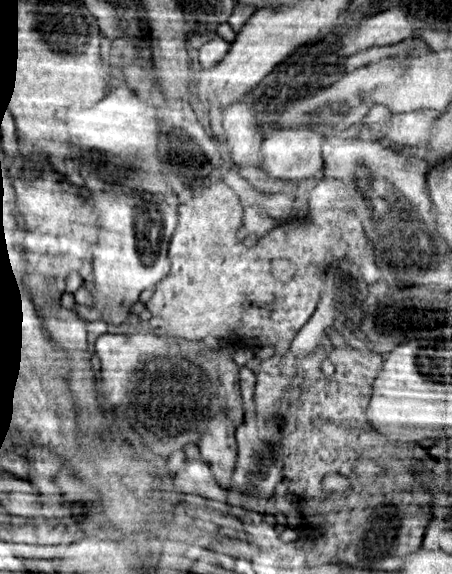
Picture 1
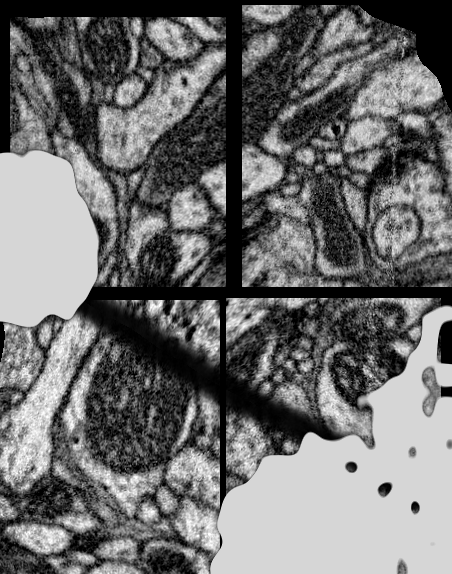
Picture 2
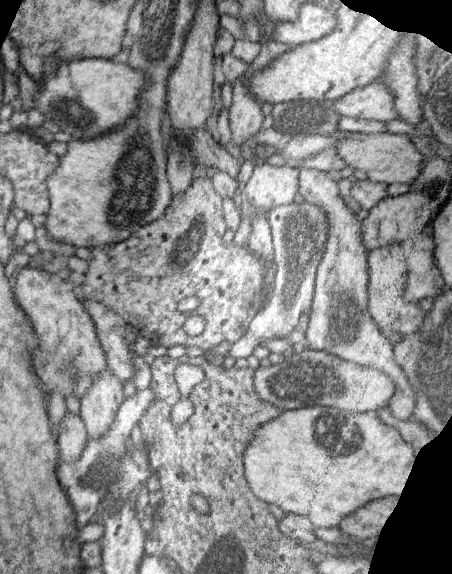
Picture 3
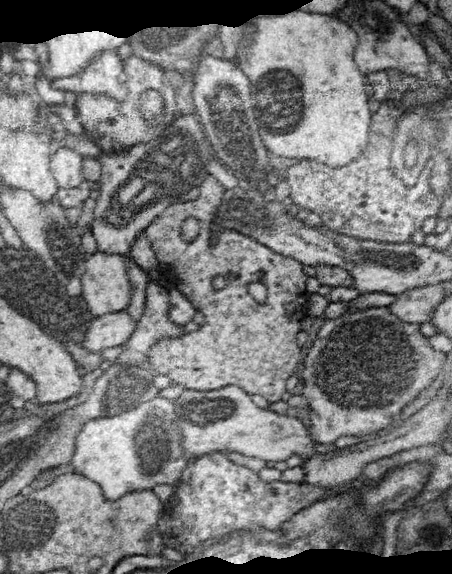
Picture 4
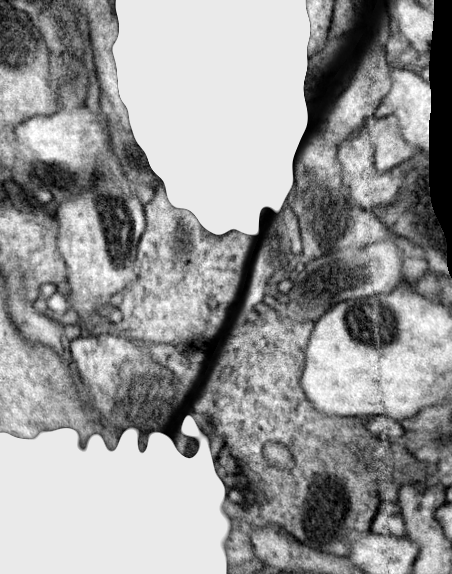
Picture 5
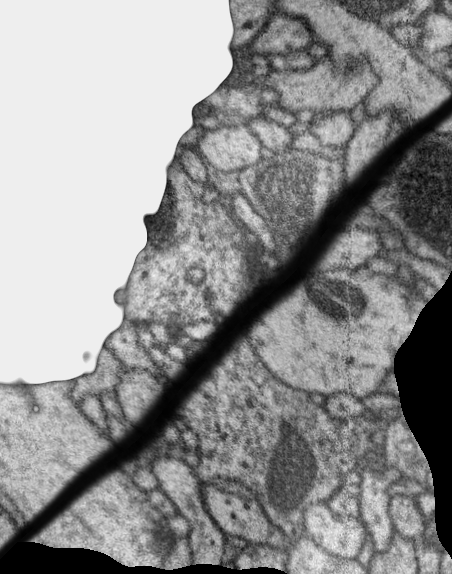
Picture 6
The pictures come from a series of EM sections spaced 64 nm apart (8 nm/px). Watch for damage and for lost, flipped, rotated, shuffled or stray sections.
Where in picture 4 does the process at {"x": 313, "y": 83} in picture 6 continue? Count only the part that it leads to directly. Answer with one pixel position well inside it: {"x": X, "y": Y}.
{"x": 17, "y": 142}

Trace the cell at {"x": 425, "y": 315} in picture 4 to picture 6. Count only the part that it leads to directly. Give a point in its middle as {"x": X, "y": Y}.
{"x": 142, "y": 397}

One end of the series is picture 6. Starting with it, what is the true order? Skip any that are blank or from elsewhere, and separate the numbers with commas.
6, 3, 5, 1, 4, 2

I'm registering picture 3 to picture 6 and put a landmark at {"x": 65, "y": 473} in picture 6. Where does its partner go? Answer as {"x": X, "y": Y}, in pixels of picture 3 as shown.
{"x": 10, "y": 450}

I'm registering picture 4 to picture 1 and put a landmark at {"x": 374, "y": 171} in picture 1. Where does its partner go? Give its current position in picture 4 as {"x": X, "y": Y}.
{"x": 114, "y": 204}

